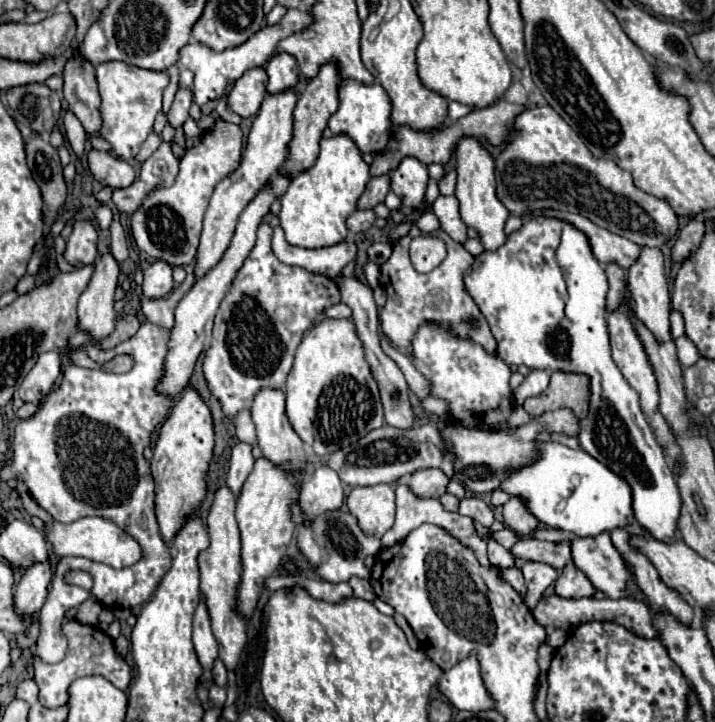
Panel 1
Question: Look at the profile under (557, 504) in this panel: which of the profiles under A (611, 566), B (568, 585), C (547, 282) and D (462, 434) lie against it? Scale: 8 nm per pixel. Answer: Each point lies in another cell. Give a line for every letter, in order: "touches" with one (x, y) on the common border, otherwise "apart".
A: touches (590, 536)
B: apart
C: touches (617, 475)
D: touches (522, 466)

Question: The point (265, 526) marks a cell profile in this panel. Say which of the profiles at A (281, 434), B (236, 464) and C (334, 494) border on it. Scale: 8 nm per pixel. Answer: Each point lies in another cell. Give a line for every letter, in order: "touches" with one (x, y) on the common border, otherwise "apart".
A: touches (279, 465)
B: touches (247, 476)
C: touches (299, 491)

